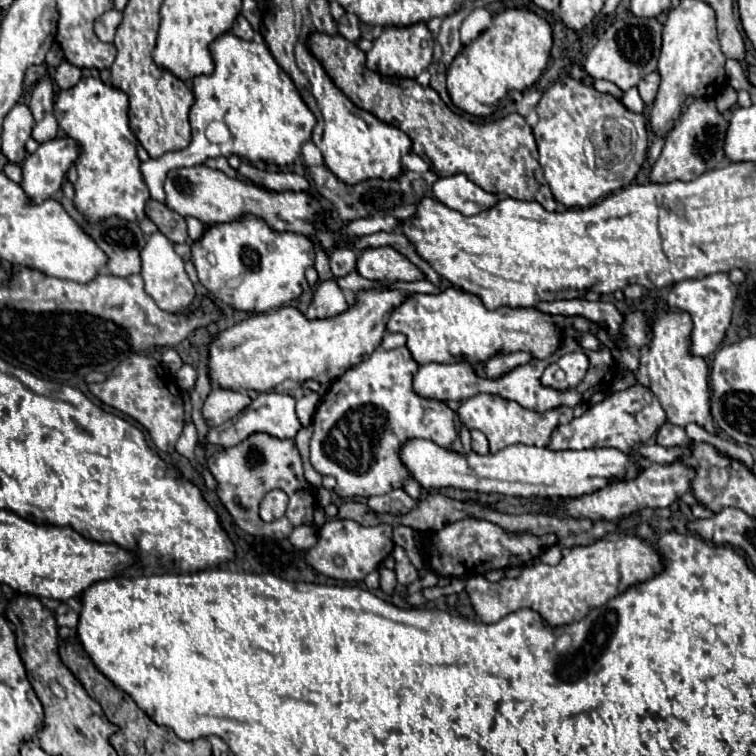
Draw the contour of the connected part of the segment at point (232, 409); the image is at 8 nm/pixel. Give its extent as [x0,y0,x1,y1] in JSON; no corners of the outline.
[203,388,251,426]

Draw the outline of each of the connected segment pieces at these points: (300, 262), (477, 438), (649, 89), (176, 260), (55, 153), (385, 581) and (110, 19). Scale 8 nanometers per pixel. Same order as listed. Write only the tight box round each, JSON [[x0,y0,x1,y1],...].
[[191,214,315,312],[471,430,489,454],[639,72,659,104],[141,232,195,312],[21,138,79,204],[381,566,397,594],[95,10,121,42]]

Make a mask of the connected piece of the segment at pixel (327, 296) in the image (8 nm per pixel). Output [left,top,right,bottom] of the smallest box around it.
[305,280,349,320]

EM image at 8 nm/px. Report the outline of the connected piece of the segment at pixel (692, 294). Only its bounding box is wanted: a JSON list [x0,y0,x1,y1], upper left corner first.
[667,274,737,356]

